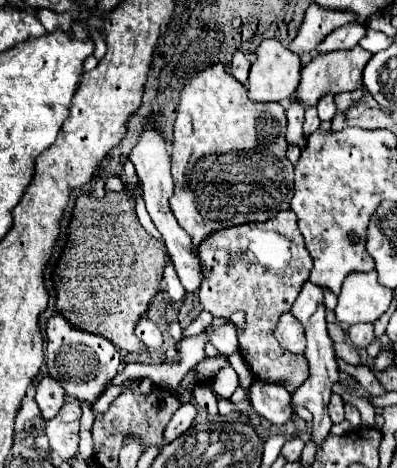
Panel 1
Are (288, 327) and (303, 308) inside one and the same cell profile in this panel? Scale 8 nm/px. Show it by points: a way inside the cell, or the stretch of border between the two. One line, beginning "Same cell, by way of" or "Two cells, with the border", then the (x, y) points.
Two cells, with the border (290, 311), (295, 316), (295, 319), (298, 319), (299, 323), (302, 323), (303, 329), (305, 331), (305, 335), (307, 338), (307, 346), (303, 354)

